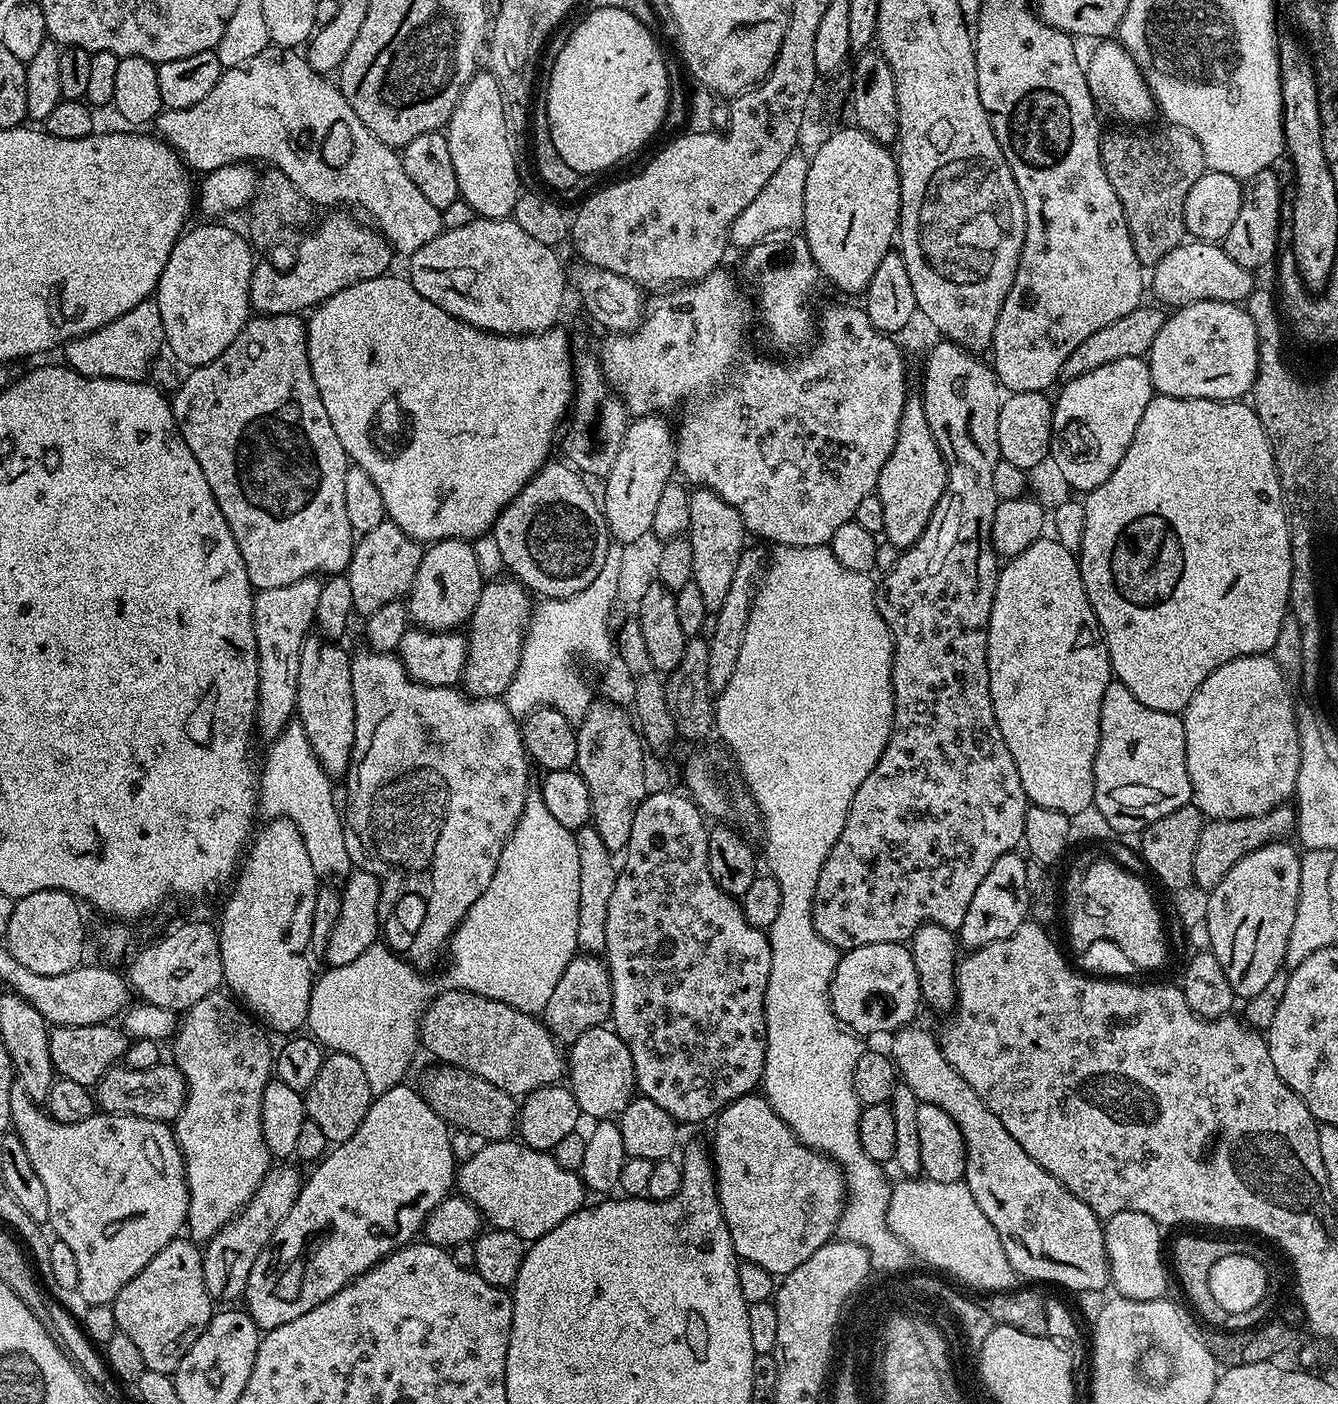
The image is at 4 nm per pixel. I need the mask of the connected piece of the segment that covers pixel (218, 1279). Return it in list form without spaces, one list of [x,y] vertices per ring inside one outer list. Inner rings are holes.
[[[269,1167],[264,1181],[250,1198],[250,1202],[235,1216],[218,1234],[214,1234],[207,1241],[204,1253],[204,1281],[206,1290],[211,1294],[213,1301],[237,1300],[243,1297],[246,1282],[250,1278],[250,1270],[254,1270],[254,1262],[258,1254],[270,1242],[274,1230],[278,1230],[280,1223],[290,1214],[302,1187],[302,1176],[292,1168]]]

